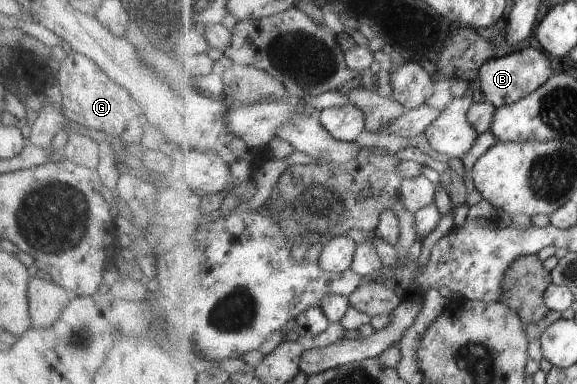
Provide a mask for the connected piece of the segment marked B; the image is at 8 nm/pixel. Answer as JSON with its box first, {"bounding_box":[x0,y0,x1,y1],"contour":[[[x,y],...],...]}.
{"bounding_box":[479,47,554,108],"contour":[[[524,47],[520,51],[510,53],[505,57],[491,58],[479,70],[481,92],[485,97],[484,99],[496,108],[521,101],[553,78],[554,71],[552,71],[550,62],[550,56],[546,56],[544,51],[534,49],[534,47]]]}

